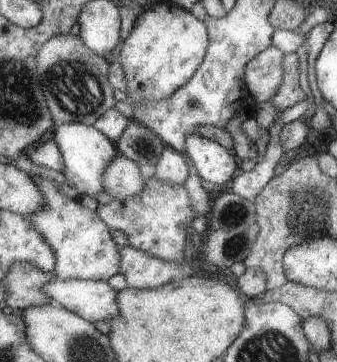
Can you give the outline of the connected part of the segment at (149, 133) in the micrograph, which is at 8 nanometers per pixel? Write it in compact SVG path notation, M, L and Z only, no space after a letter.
M135 119L129 121L126 130L115 143L116 150L133 160L141 169L151 171L167 145L145 124Z

